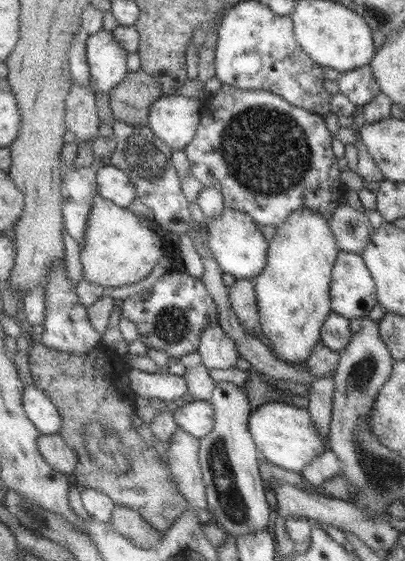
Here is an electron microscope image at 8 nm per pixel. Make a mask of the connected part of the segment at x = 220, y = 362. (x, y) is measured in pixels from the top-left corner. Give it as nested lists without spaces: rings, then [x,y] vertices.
[[[220,324],[205,329],[198,352],[205,367],[215,370],[234,367],[236,359],[241,356],[237,344]]]

